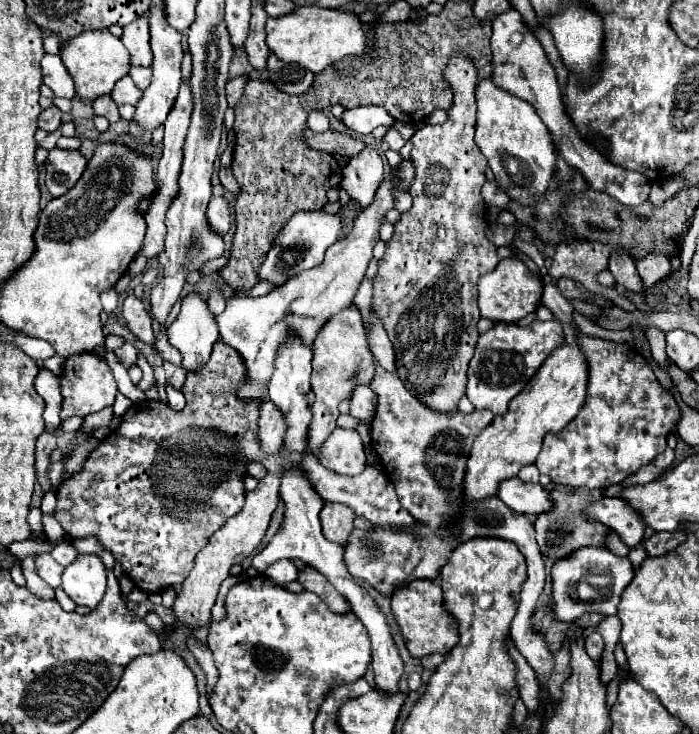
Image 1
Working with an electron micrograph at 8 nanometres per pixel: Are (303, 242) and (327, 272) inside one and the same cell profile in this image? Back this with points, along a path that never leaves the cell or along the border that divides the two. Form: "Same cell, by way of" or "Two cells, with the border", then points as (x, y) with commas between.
Two cells, with the border (275, 287), (284, 285), (291, 276), (299, 275), (304, 271), (308, 271), (308, 269), (320, 266), (326, 251), (341, 239)

